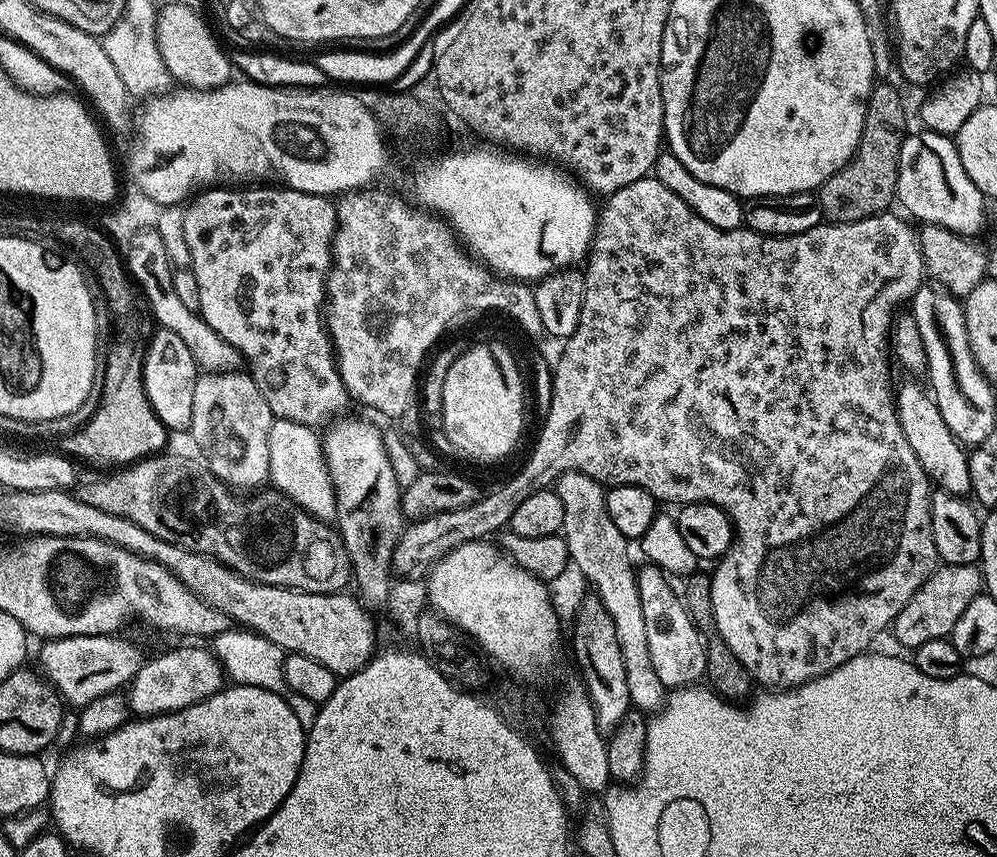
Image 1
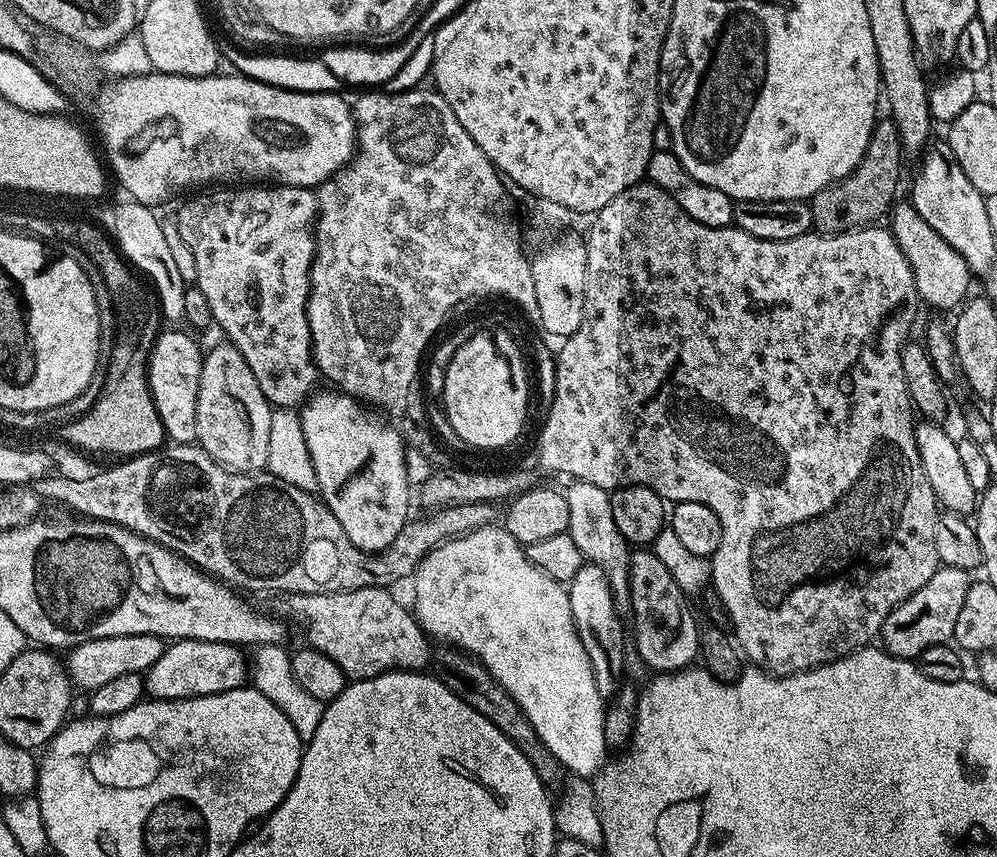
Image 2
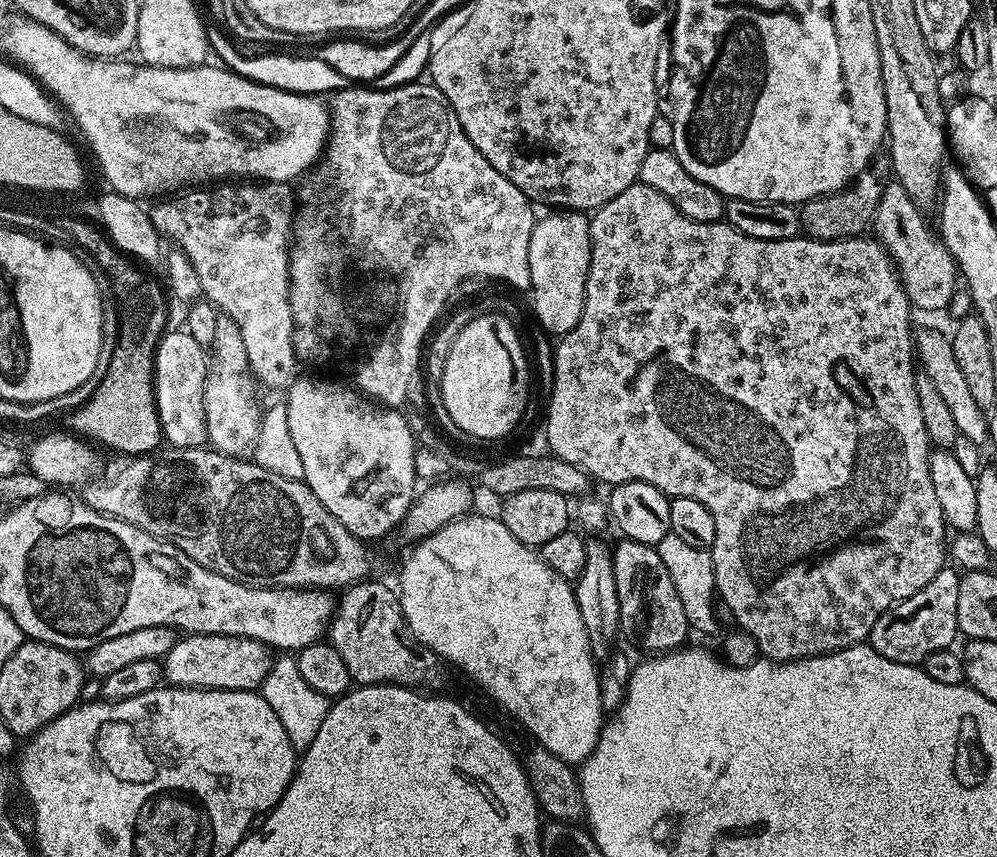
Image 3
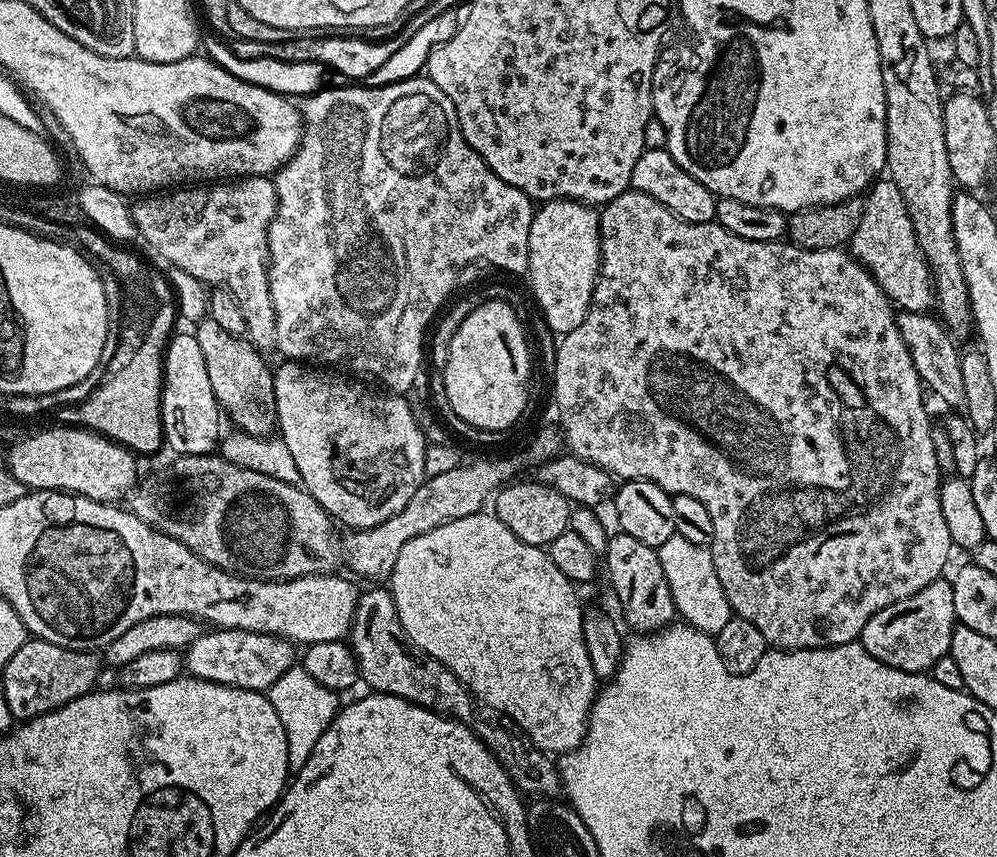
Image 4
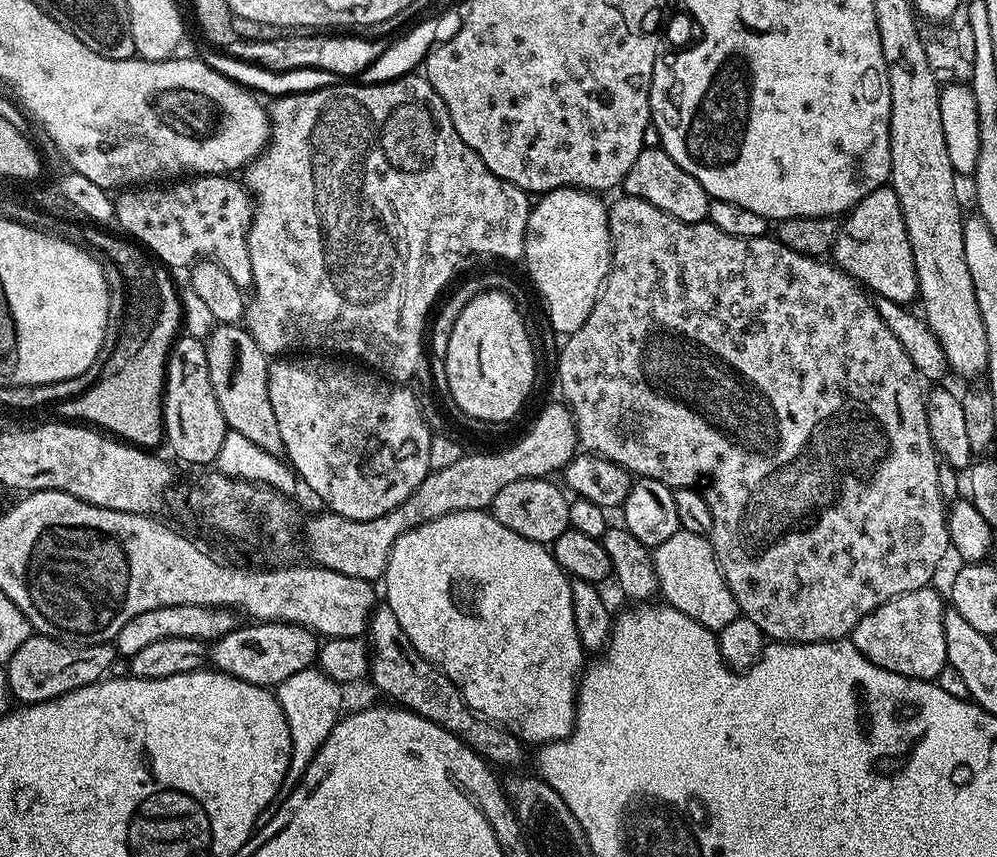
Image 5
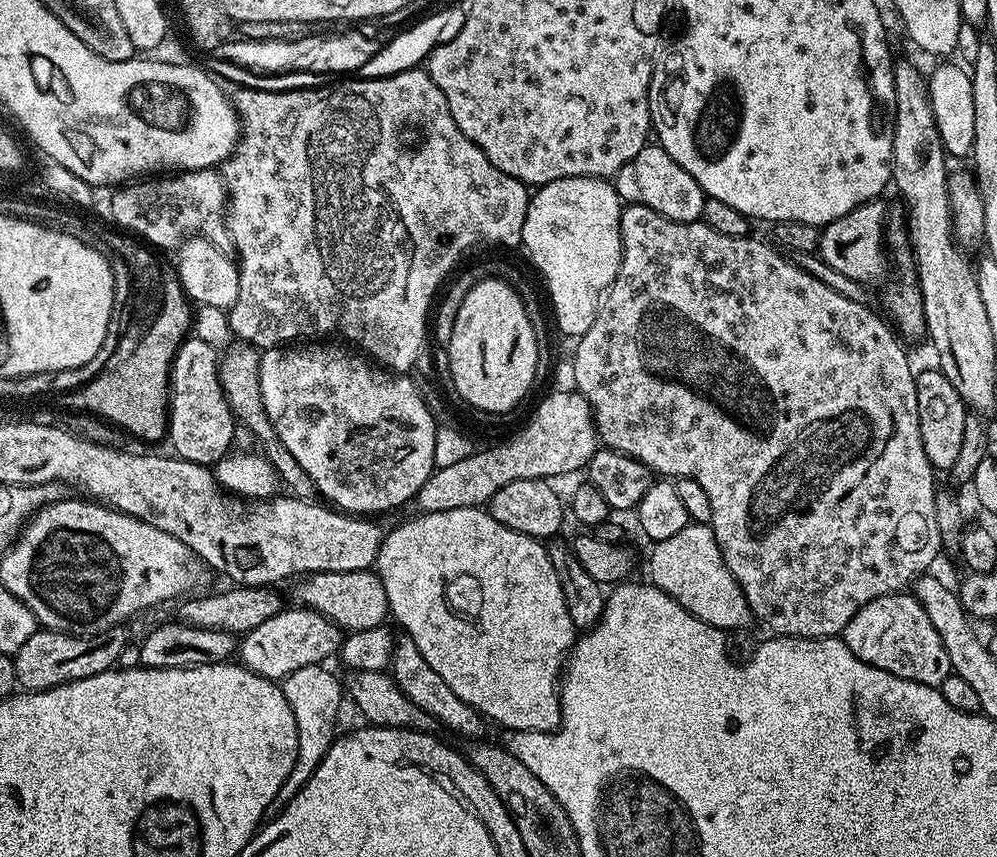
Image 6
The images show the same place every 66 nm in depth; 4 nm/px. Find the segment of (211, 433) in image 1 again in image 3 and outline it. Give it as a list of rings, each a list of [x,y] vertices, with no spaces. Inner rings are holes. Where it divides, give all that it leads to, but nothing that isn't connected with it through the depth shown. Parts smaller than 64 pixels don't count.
[[[223,314],[216,317],[217,329],[214,331],[204,387],[204,413],[206,414],[206,430],[208,431],[208,444],[216,451],[237,458],[248,458],[255,453],[256,439],[260,434],[261,405],[256,402],[256,387],[252,374],[252,367],[246,358],[246,346],[242,343],[242,332],[229,316]]]

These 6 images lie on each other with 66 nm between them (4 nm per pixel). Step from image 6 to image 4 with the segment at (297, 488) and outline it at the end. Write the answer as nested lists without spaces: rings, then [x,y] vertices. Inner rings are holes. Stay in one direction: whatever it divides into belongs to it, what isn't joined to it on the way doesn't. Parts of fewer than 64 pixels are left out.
[[[210,316],[204,317],[193,329],[193,336],[201,347],[202,356],[206,358],[206,372],[214,389],[215,398],[219,401],[225,415],[234,422],[233,427],[248,436],[271,437],[277,429],[277,402],[274,394],[273,378],[275,373],[261,357],[261,351],[245,337],[234,336],[224,330]]]

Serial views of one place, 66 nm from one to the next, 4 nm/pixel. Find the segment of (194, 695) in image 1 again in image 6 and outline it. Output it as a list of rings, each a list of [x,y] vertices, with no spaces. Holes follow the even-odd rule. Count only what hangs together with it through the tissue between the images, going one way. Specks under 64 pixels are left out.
[[[303,606],[295,607],[285,607],[274,614],[274,618],[266,618],[262,626],[254,626],[254,630],[243,633],[238,640],[239,663],[262,678],[282,682],[294,674],[294,670],[302,670],[302,666],[324,664],[331,656],[335,657],[346,637],[345,633],[322,613]]]

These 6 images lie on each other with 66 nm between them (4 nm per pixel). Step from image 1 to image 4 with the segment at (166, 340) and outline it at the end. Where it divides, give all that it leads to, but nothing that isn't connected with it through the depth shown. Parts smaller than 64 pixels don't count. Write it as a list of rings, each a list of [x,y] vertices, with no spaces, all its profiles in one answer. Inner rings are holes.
[[[177,331],[164,349],[164,394],[160,397],[164,415],[164,438],[167,447],[172,447],[180,456],[207,456],[217,451],[222,439],[222,431],[220,432],[222,409],[210,384],[206,372],[206,358],[202,356],[201,347],[198,346],[198,341],[191,331],[184,331],[187,332]]]

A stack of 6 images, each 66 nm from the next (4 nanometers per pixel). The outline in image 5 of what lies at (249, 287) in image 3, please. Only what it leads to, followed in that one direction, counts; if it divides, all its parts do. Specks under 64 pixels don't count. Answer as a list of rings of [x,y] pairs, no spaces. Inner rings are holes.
[[[196,174],[179,182],[165,183],[163,186],[133,186],[121,191],[114,201],[115,223],[120,223],[131,239],[143,245],[155,259],[169,269],[188,270],[199,261],[213,260],[218,266],[222,266],[222,270],[226,270],[226,274],[230,274],[230,278],[234,278],[240,289],[247,289],[251,285],[248,228],[252,224],[254,200],[239,179],[228,174]]]

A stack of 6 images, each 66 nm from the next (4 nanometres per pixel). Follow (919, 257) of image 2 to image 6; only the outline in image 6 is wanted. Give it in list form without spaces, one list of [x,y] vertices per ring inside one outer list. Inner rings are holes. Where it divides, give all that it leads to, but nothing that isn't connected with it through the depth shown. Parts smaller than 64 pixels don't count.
[[[875,199],[868,204],[850,210],[850,214],[842,214],[834,222],[820,228],[820,242],[818,245],[819,258],[828,267],[844,275],[846,278],[856,279],[858,282],[871,285],[872,280],[883,281],[884,271],[890,268],[890,260],[884,257],[886,253],[886,211]]]

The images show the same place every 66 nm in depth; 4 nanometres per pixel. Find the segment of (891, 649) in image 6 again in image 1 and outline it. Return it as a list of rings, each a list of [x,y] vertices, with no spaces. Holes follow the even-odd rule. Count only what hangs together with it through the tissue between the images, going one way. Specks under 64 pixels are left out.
[[[976,564],[937,567],[926,583],[916,591],[914,598],[910,598],[906,606],[902,606],[902,610],[890,625],[890,632],[893,632],[897,642],[908,650],[922,646],[922,642],[951,637],[958,618],[962,618],[962,610],[966,610],[966,606],[970,606],[972,599],[981,595],[981,592],[981,569]]]

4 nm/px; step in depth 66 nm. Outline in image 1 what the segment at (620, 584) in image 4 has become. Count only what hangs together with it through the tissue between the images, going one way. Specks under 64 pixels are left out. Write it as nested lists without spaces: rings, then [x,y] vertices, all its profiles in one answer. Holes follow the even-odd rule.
[[[648,562],[637,571],[636,585],[638,598],[642,602],[642,619],[646,624],[646,647],[650,650],[650,666],[654,666],[658,679],[665,690],[675,690],[695,685],[705,679],[707,646],[705,637],[700,634],[685,608],[685,603],[679,591],[672,589],[673,581],[655,564]]]

